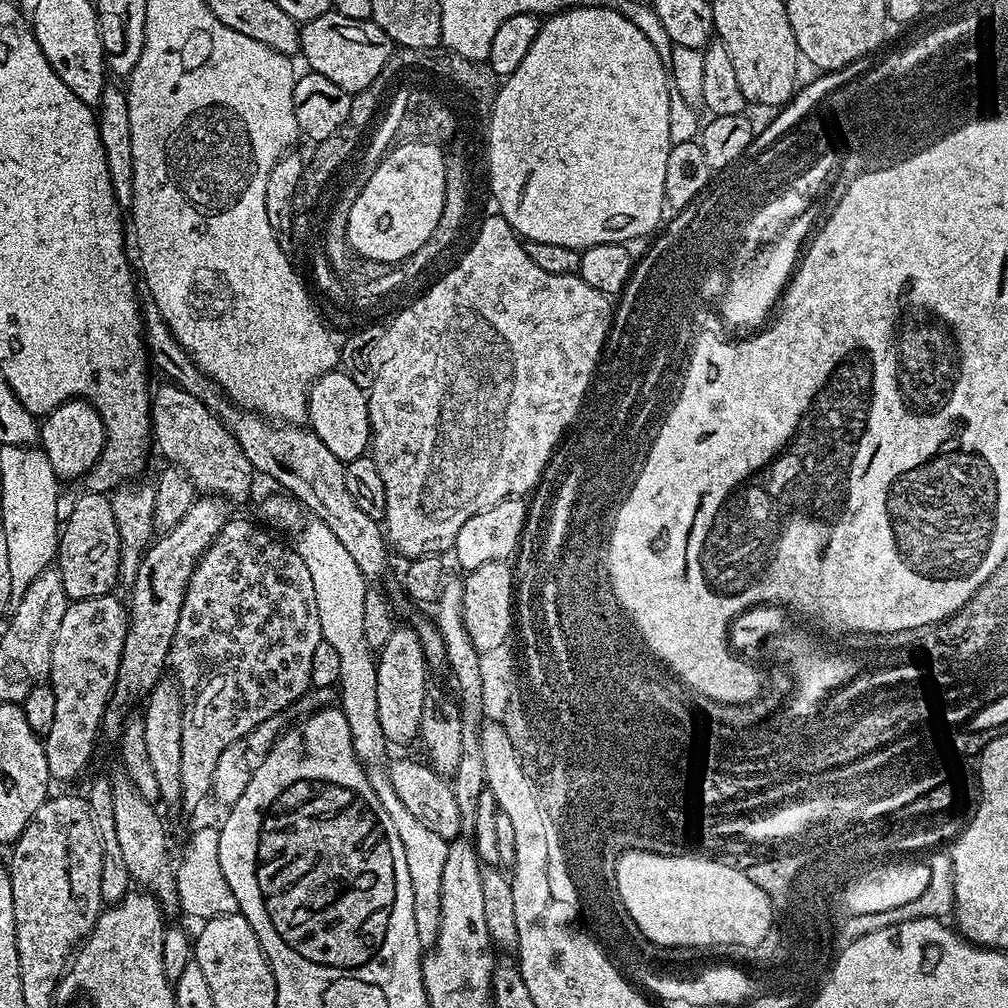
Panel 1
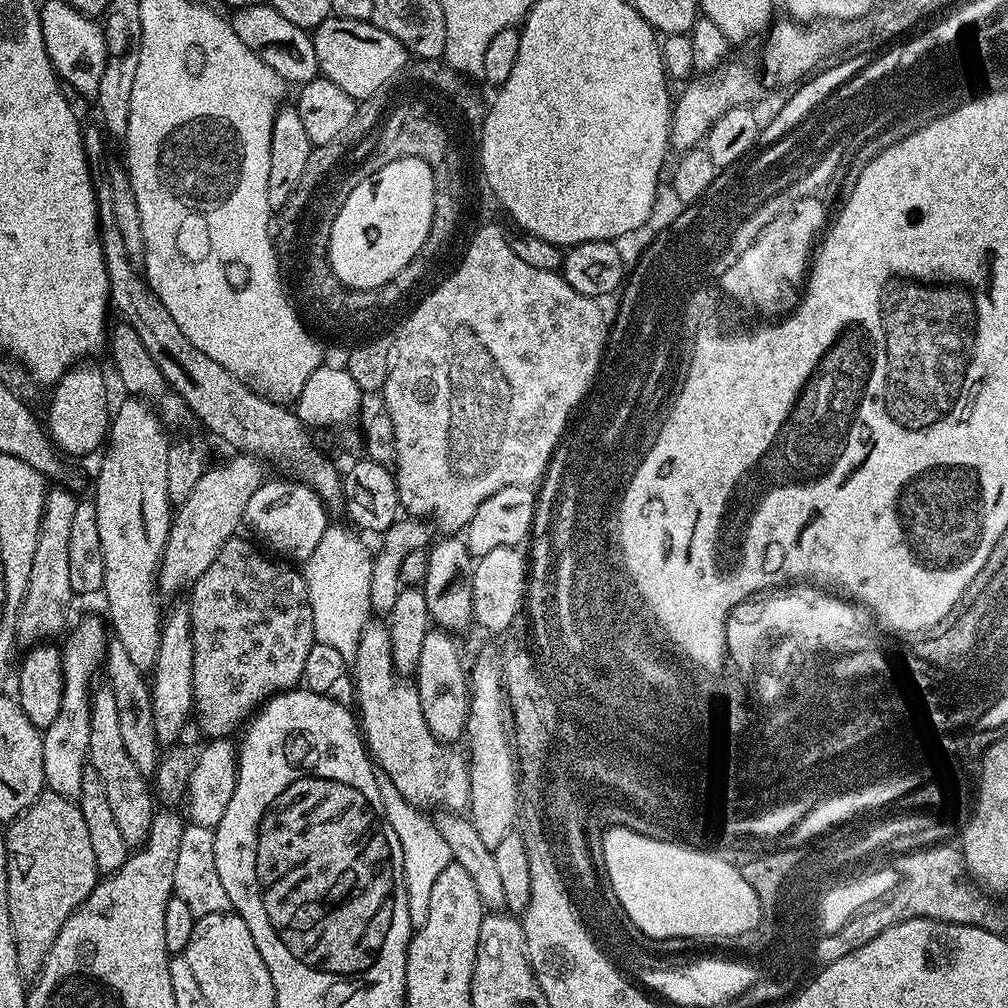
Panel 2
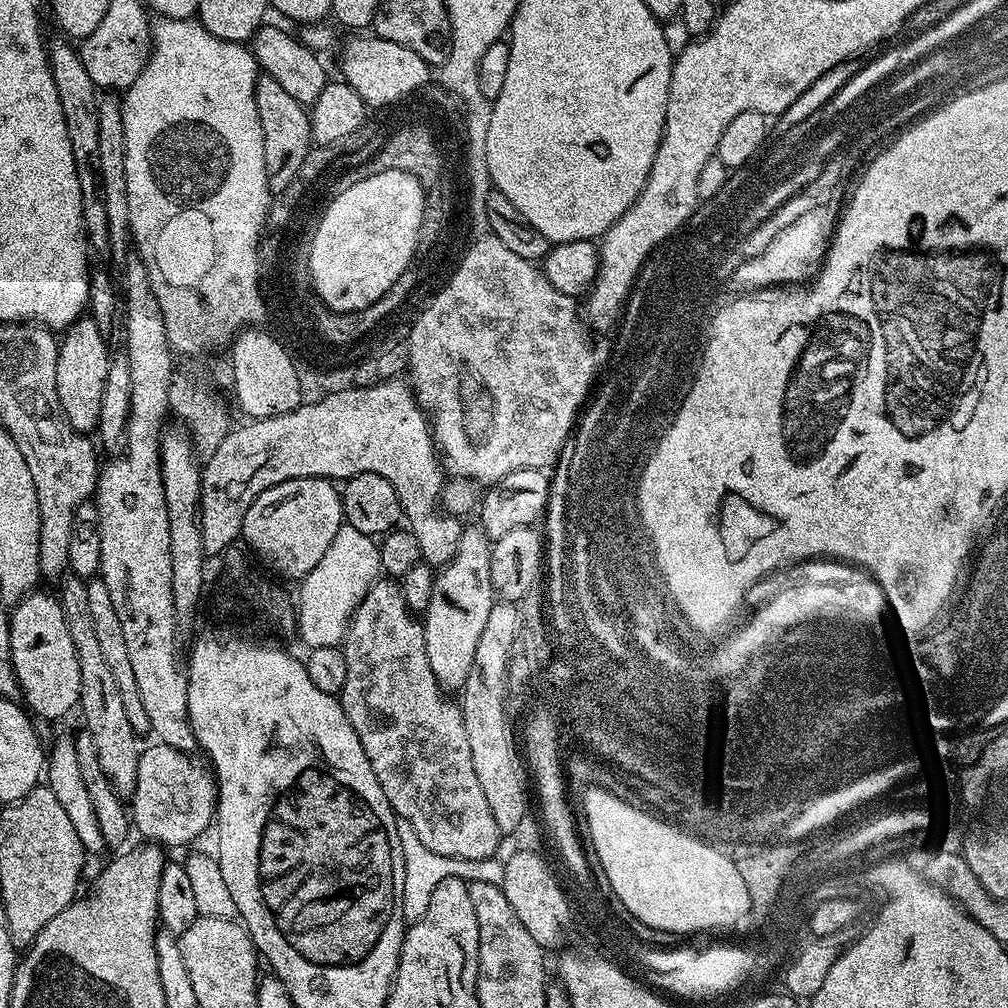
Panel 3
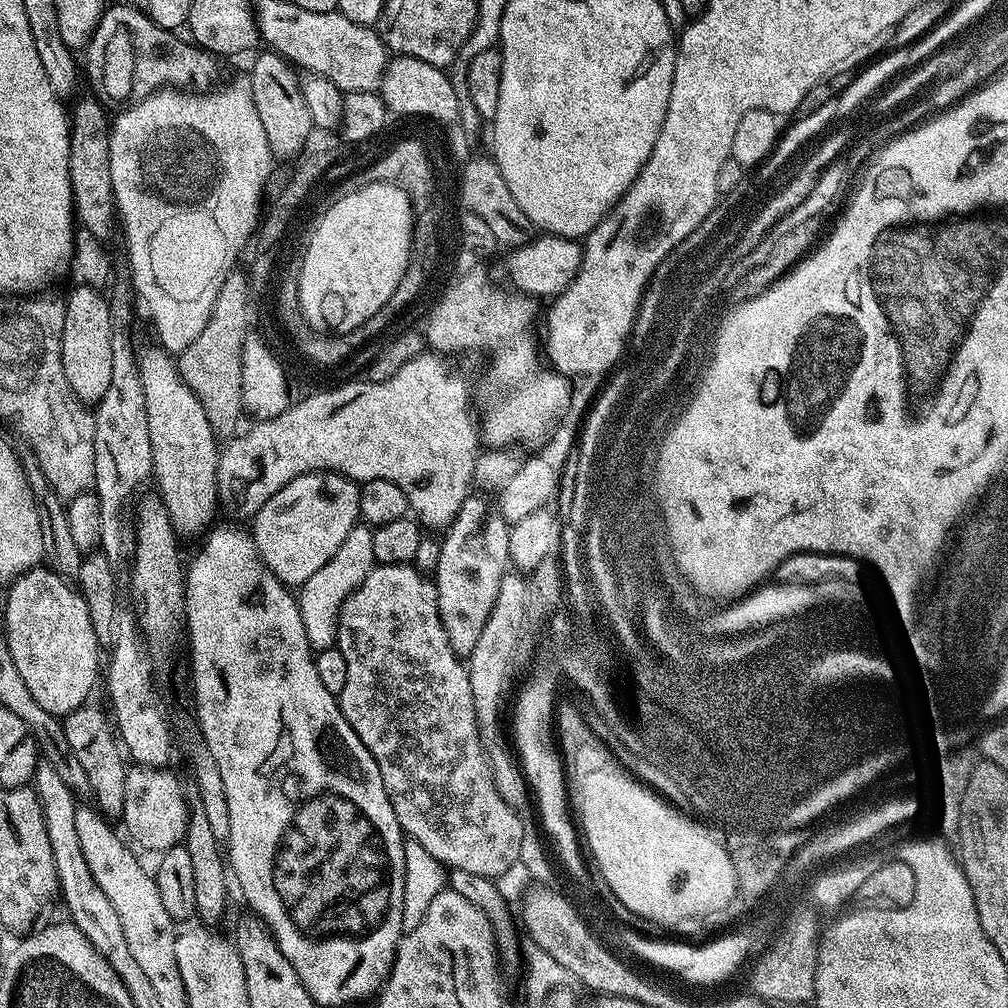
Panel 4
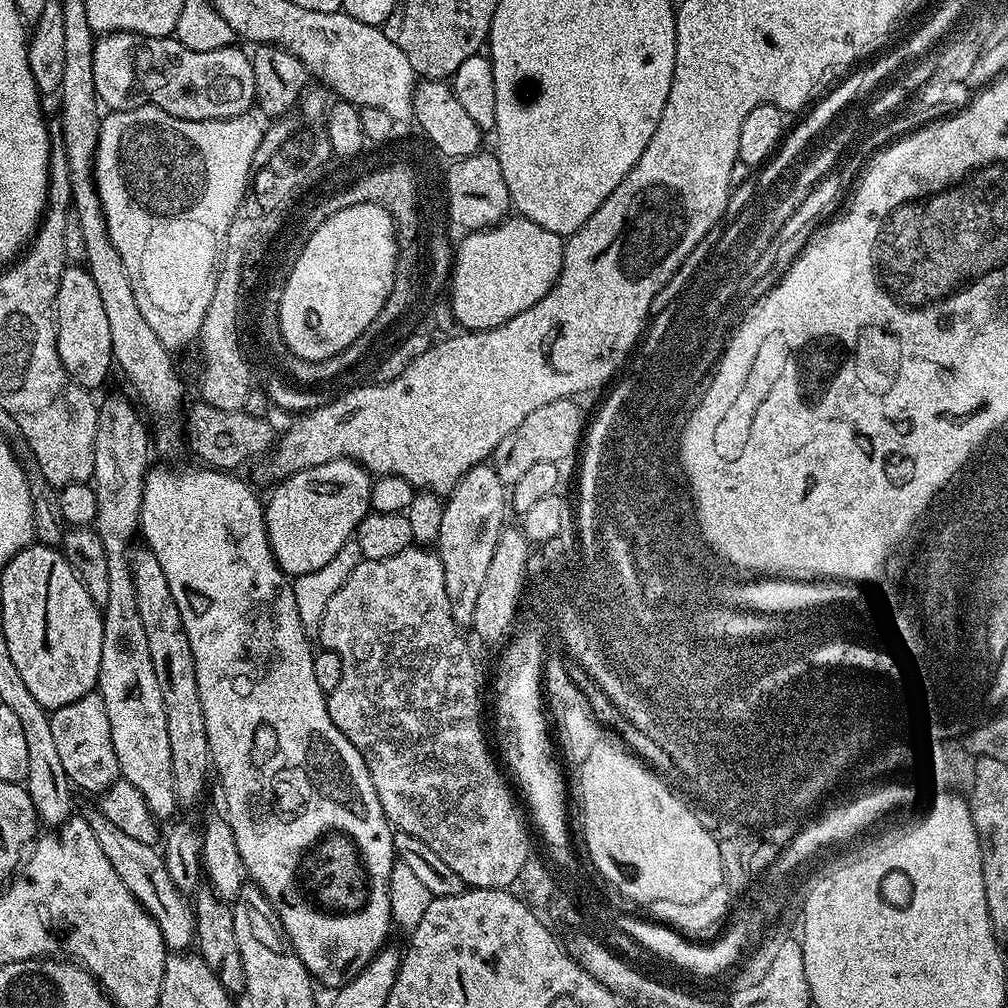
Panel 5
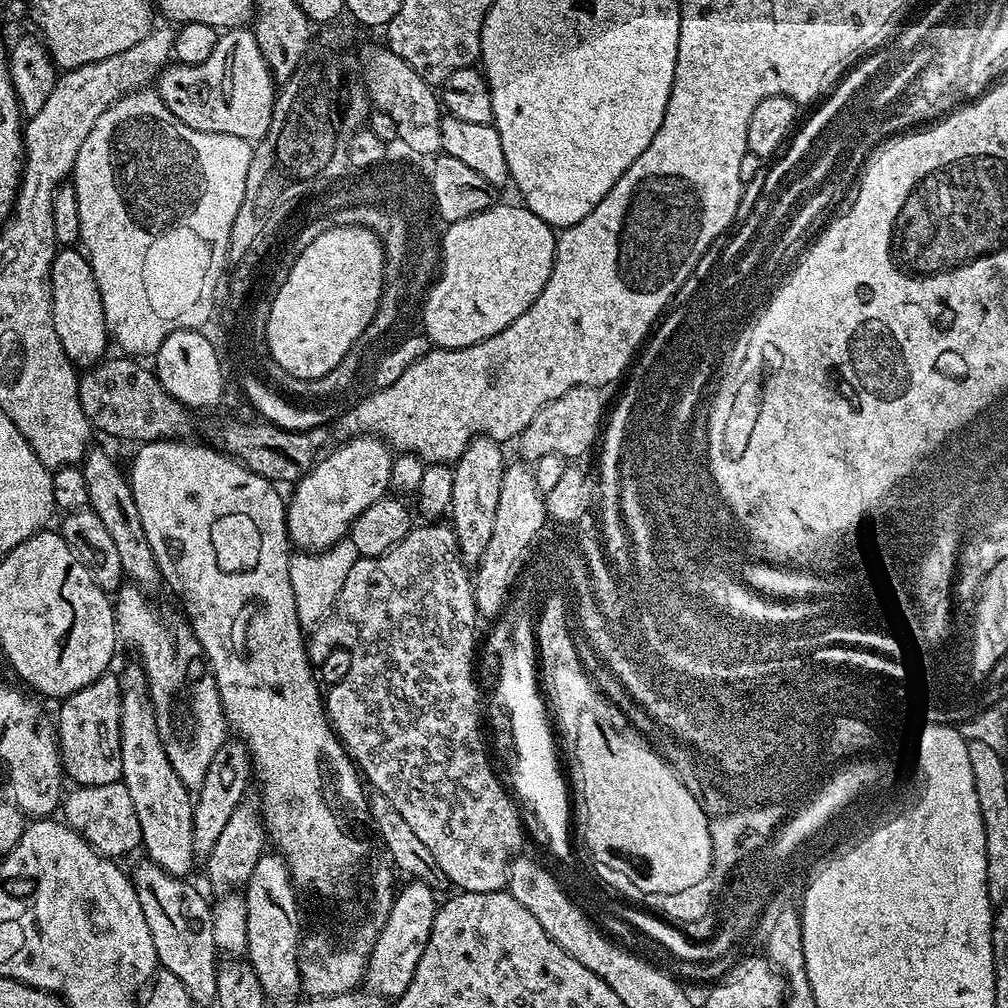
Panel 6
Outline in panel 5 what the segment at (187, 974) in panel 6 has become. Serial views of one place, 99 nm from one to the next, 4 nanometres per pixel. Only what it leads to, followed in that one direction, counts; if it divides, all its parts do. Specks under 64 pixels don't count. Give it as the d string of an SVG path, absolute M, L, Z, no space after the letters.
M92 807L85 810L83 817L93 830L102 852L109 859L115 873L122 879L132 896L154 918L169 951L187 951L195 943L195 909L185 893L178 891L171 881L170 874L166 871L163 853L155 845L139 842L136 838L130 837L130 834L123 833L114 822L110 821L110 818L102 814L99 808Z

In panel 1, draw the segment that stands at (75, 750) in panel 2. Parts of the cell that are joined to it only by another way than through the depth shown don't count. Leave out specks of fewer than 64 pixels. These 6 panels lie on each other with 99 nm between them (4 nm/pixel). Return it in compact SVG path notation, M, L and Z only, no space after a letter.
M115 595L73 600L68 605L62 622L58 622L58 634L54 634L54 654L50 654L50 674L48 680L54 690L54 722L44 735L44 753L49 777L56 780L72 780L88 764L92 751L96 748L96 735L101 735L104 712L115 686L120 655L129 623L129 609L122 599L115 600Z

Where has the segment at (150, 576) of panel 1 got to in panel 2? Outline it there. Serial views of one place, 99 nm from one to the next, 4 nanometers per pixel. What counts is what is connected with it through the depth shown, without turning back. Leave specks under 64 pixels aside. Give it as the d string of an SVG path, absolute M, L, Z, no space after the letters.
M232 454L229 460L213 468L212 465L205 467L190 497L177 507L173 515L157 576L157 589L161 593L178 592L210 570L210 562L218 558L218 550L222 550L224 543L233 539L245 523L247 502L266 480L263 467L265 465L257 457L247 454Z

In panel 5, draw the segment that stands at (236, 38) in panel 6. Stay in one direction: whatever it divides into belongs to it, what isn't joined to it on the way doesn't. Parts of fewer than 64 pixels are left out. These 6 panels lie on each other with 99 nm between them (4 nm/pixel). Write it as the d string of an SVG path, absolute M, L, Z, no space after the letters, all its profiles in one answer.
M109 32L97 39L96 49L94 50L94 90L96 91L96 99L100 101L101 105L113 112L129 112L135 108L141 108L143 104L154 104L156 107L166 110L166 114L170 114L174 118L182 118L183 120L229 120L231 116L243 116L251 109L248 107L253 107L256 99L252 61L249 53L247 51L244 53L239 46L199 52L198 50L190 50L186 46L182 46L182 42L178 42L172 36L142 37L136 35L135 32Z

